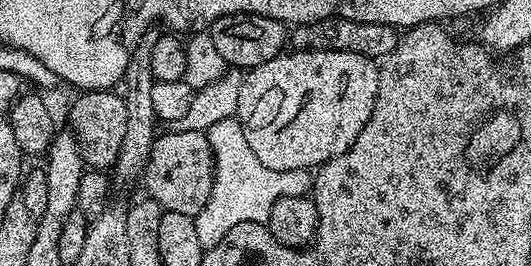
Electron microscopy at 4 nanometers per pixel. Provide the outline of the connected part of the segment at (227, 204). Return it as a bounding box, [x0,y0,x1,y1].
[195,118,313,249]

